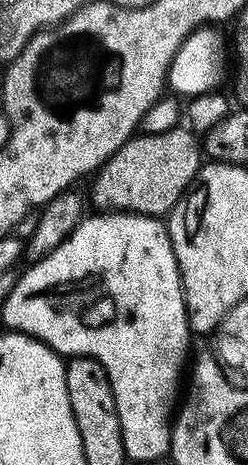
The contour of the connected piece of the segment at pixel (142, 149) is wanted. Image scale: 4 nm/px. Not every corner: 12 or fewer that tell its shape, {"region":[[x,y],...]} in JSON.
{"region":[[188,128],[142,134],[92,175],[101,212],[173,213],[203,165]]}

